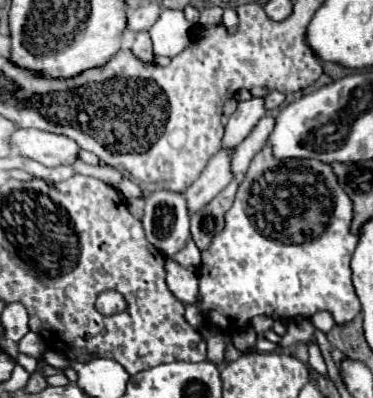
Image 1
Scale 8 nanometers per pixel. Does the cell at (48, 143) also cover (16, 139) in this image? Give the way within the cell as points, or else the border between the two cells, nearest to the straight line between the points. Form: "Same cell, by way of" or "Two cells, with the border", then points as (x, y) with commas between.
Same cell, by way of (32, 141)

